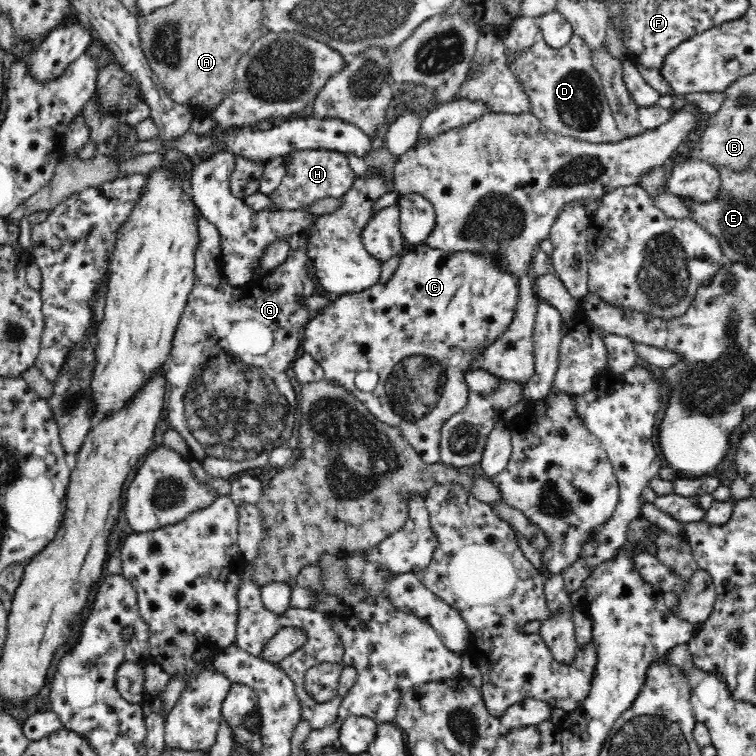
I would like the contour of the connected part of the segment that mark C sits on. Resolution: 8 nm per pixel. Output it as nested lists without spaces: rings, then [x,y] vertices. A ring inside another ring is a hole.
[[[416,245],[411,246],[408,252],[402,256],[398,268],[390,280],[386,280],[383,285],[382,282],[378,281],[369,287],[361,292],[342,294],[340,298],[336,298],[334,302],[330,301],[328,306],[315,312],[304,325],[301,334],[301,348],[304,348],[304,352],[311,354],[312,358],[318,362],[324,370],[325,379],[328,382],[333,382],[350,391],[380,421],[388,423],[390,426],[400,427],[404,437],[410,441],[410,445],[414,447],[420,458],[425,463],[435,466],[441,462],[442,426],[451,416],[458,414],[466,406],[469,386],[465,381],[465,374],[468,373],[468,364],[470,364],[471,358],[477,355],[488,343],[491,343],[505,329],[512,318],[514,308],[516,308],[516,298],[518,298],[516,278],[502,273],[502,269],[496,263],[492,263],[492,259],[488,259],[488,257],[476,257],[468,251],[466,253],[444,253],[442,250]],[[362,371],[372,371],[378,374],[379,381],[371,392],[362,391],[355,385],[355,377]]]

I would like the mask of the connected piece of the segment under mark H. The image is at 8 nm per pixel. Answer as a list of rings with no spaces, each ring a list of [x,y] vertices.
[[[296,150],[290,152],[292,164],[288,166],[286,176],[280,186],[268,194],[275,208],[282,210],[303,210],[310,203],[321,198],[334,196],[340,198],[351,186],[356,176],[350,168],[345,153],[332,150]]]

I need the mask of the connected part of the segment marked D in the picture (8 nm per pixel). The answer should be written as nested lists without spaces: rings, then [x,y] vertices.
[[[574,33],[570,42],[559,49],[550,48],[543,39],[539,38],[534,44],[524,47],[511,57],[506,58],[506,63],[520,83],[522,92],[527,96],[529,112],[534,113],[540,122],[552,132],[570,135],[593,143],[620,142],[630,136],[625,136],[615,124],[608,99],[603,93],[604,85],[601,83],[599,74],[591,67],[590,49],[585,38]]]

